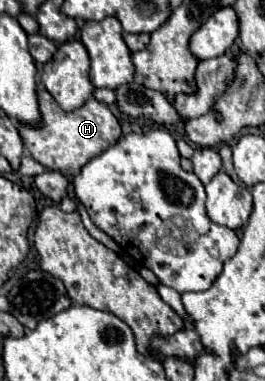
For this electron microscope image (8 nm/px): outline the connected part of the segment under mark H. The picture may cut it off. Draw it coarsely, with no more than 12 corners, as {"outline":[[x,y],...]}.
{"outline":[[37,90],[41,126],[19,124],[23,146],[73,178],[113,146],[121,126],[89,98],[63,112]]}

